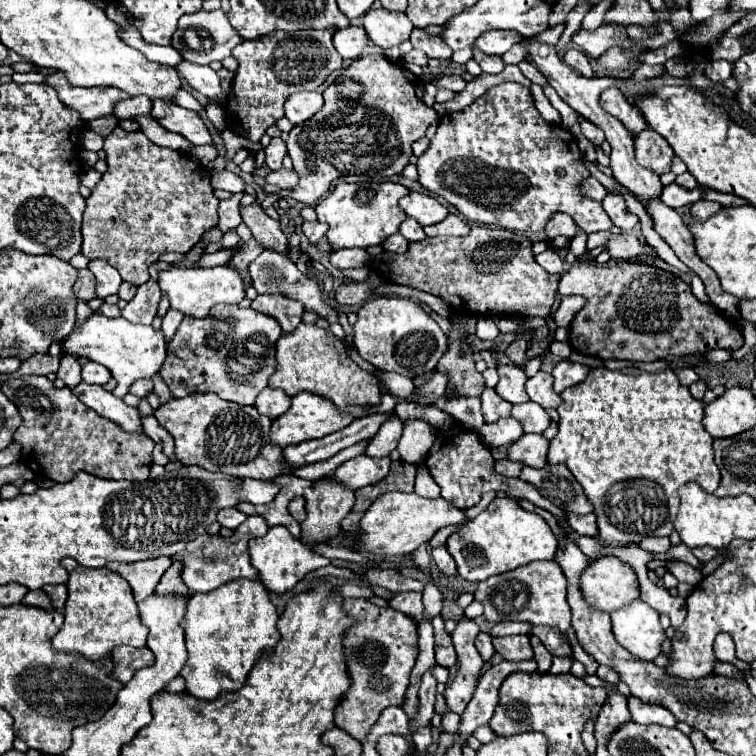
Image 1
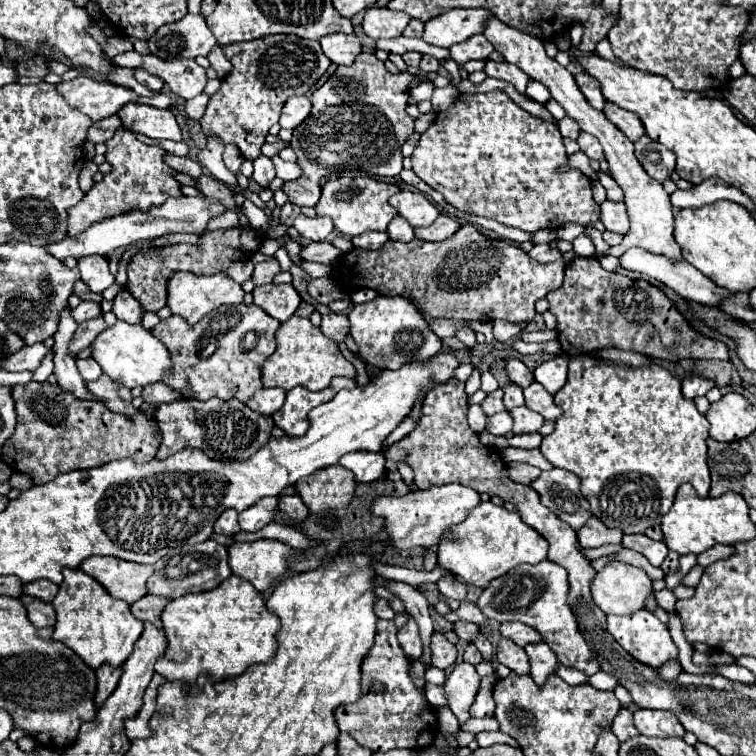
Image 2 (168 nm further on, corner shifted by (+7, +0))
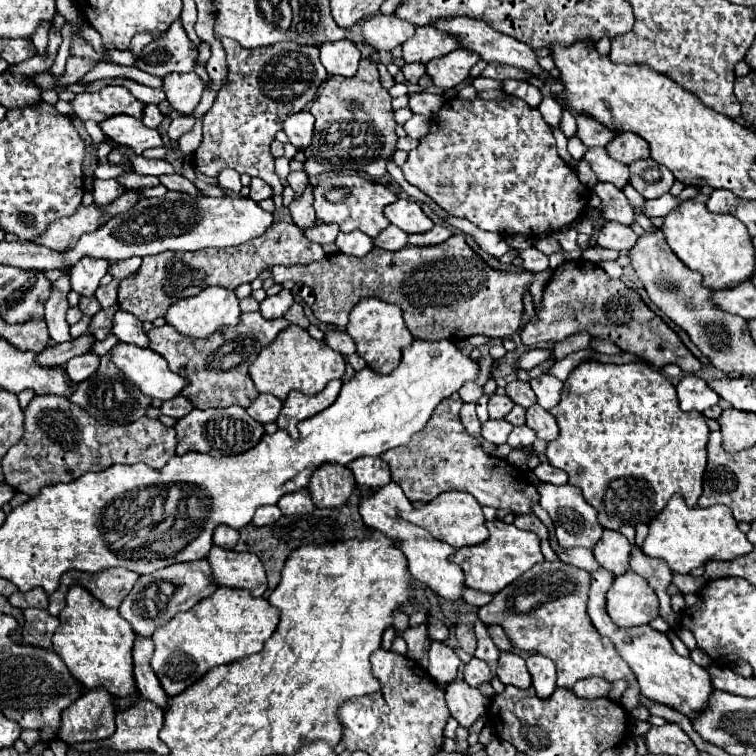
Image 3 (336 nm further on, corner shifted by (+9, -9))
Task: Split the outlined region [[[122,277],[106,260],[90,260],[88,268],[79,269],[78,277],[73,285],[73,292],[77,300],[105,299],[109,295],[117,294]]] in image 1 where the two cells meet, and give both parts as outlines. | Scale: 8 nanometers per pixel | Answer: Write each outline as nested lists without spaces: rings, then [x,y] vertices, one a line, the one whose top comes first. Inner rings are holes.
[[[90,260],[88,268],[95,277],[95,294],[98,299],[105,299],[109,295],[117,294],[122,277],[106,260]]]
[[[79,269],[78,277],[73,285],[73,292],[77,300],[95,299],[95,277],[90,269]]]

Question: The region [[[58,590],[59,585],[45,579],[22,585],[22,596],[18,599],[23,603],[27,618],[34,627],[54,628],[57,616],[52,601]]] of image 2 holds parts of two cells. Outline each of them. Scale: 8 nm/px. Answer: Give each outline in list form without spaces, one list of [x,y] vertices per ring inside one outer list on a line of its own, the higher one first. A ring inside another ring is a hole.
[[[38,579],[22,585],[22,595],[36,597],[36,599],[47,603],[52,603],[58,590],[59,585],[45,579]]]
[[[22,595],[18,599],[23,603],[27,618],[37,628],[54,628],[57,621],[56,611],[52,603],[40,601],[36,597]]]

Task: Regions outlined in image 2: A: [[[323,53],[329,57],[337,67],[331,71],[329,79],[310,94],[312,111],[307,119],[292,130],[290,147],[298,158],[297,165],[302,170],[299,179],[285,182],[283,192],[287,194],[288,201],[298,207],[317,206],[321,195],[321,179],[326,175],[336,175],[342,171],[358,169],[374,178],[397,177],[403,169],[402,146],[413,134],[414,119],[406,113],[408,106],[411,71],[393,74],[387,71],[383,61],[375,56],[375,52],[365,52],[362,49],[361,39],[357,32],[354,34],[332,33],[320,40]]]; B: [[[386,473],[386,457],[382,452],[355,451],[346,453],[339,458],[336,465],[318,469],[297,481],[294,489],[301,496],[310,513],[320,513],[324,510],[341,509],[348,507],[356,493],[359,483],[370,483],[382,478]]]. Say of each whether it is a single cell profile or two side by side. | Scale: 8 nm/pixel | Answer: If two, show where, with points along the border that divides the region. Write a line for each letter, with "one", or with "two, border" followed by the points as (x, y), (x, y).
A: two, border (362, 50), (350, 64), (339, 66)
B: two, border (338, 461), (348, 468), (359, 482)

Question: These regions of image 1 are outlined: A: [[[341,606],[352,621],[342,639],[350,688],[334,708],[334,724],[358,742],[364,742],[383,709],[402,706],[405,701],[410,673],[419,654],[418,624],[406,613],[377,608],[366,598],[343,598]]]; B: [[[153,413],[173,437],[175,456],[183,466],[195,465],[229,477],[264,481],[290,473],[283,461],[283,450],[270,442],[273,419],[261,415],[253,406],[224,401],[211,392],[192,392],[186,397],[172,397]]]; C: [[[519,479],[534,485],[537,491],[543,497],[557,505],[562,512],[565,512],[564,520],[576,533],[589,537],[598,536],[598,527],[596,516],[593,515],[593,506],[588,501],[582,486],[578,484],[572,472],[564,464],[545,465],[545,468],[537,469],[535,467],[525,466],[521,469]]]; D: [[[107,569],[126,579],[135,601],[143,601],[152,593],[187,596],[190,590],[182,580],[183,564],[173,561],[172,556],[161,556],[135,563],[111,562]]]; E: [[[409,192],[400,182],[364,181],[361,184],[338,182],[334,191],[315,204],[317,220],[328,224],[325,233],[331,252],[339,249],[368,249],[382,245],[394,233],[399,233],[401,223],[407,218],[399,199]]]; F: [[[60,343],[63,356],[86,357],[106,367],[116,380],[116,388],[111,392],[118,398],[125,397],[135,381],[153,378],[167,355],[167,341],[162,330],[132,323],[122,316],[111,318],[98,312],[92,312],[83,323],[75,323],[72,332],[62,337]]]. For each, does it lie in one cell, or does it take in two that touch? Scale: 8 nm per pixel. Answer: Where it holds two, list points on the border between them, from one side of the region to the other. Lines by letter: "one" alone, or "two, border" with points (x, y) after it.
A: one
B: one
C: two, border (565, 512), (572, 511), (581, 514), (592, 512)
D: two, border (173, 561), (159, 578), (154, 587), (155, 592)
E: one
F: one

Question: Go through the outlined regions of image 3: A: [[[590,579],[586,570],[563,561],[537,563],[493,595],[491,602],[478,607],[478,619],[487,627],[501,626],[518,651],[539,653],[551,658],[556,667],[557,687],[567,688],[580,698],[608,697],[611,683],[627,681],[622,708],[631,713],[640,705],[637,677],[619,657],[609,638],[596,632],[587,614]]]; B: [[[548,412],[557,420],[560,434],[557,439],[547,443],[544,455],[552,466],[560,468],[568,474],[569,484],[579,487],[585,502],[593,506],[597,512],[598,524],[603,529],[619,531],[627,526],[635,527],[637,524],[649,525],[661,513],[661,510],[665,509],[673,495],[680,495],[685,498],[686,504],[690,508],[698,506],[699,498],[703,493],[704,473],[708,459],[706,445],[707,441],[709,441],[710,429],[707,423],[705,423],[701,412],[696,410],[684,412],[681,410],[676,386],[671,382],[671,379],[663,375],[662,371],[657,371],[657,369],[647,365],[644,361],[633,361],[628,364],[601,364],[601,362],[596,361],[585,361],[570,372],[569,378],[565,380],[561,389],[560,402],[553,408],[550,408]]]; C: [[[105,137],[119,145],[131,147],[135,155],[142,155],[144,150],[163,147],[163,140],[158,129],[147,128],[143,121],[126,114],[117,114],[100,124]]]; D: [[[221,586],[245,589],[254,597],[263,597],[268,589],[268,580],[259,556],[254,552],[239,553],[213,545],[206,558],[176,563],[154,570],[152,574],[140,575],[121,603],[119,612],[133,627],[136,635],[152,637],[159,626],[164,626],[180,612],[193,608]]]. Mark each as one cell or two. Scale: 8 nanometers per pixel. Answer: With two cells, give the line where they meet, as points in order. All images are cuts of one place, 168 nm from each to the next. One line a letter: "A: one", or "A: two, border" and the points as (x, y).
A: two, border (610, 683), (602, 677), (589, 676), (579, 679), (570, 689)
B: one
C: one
D: two, border (205, 559), (210, 565), (212, 578), (219, 587)

